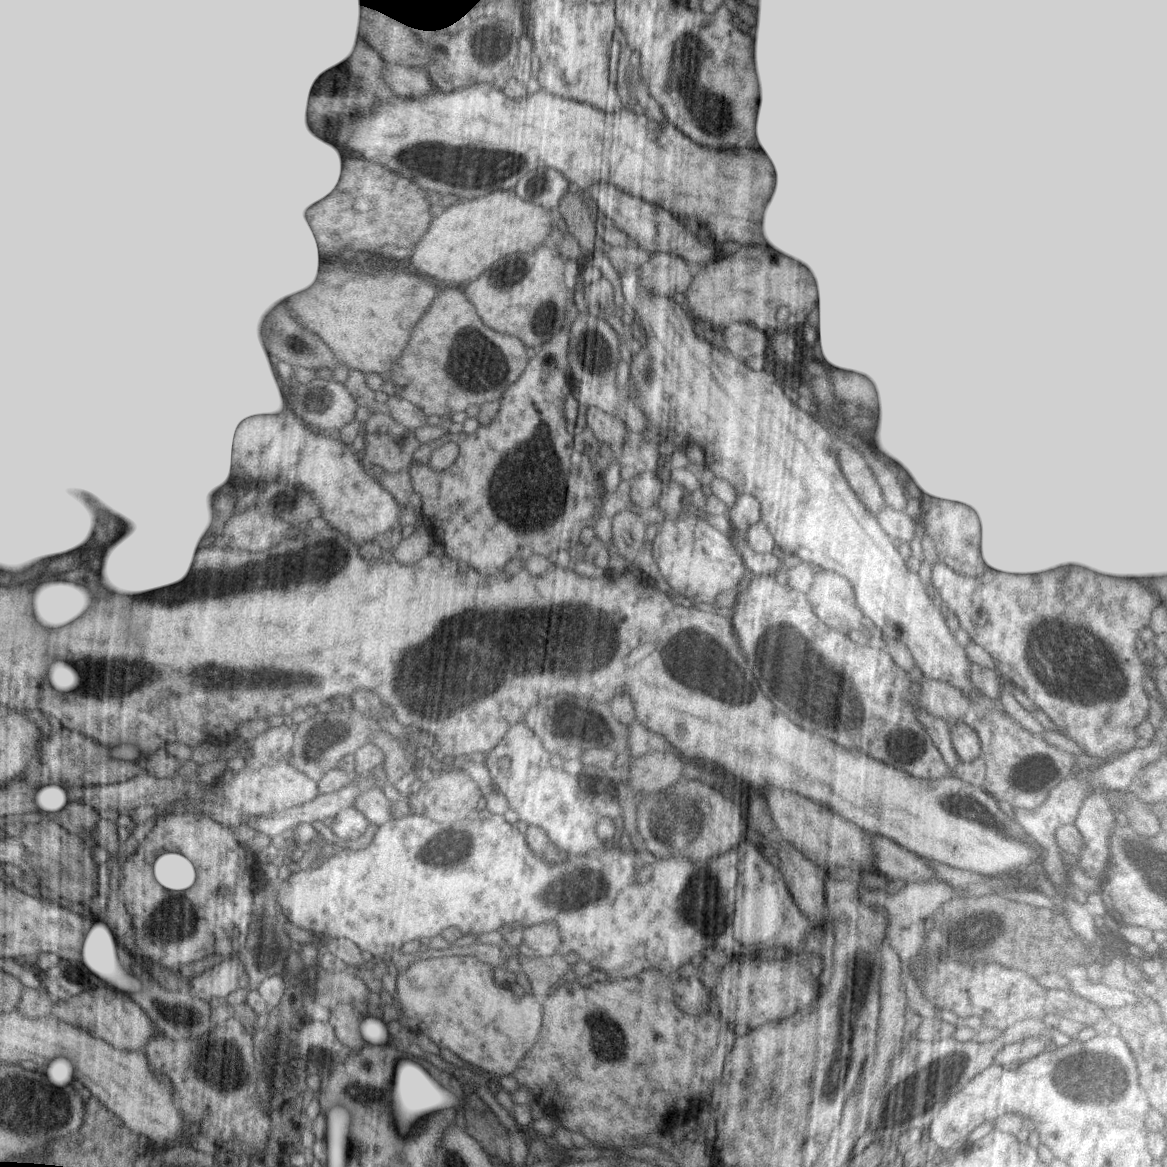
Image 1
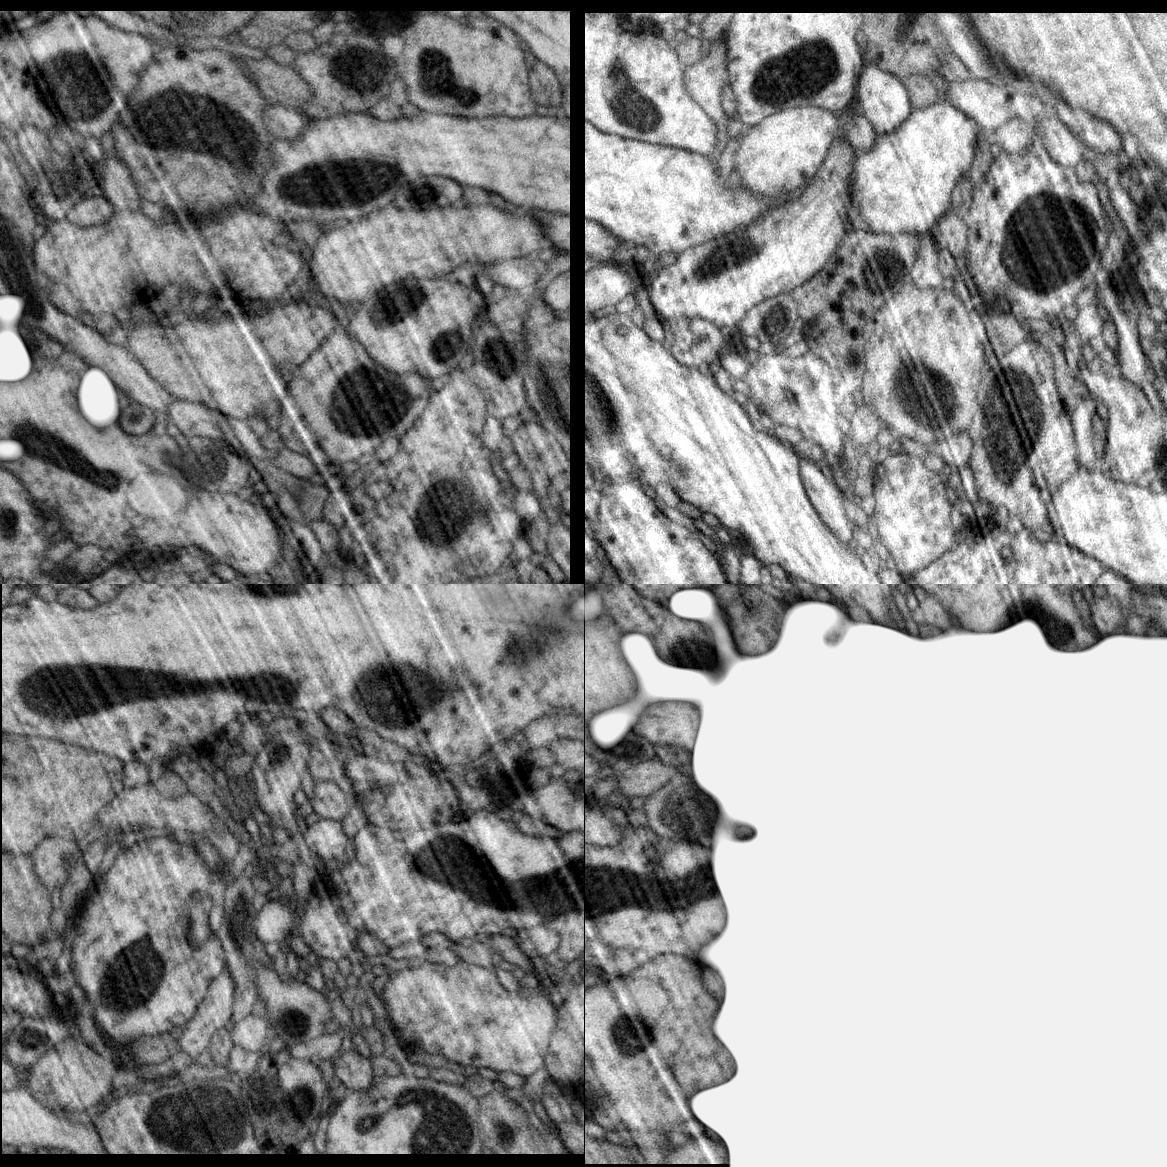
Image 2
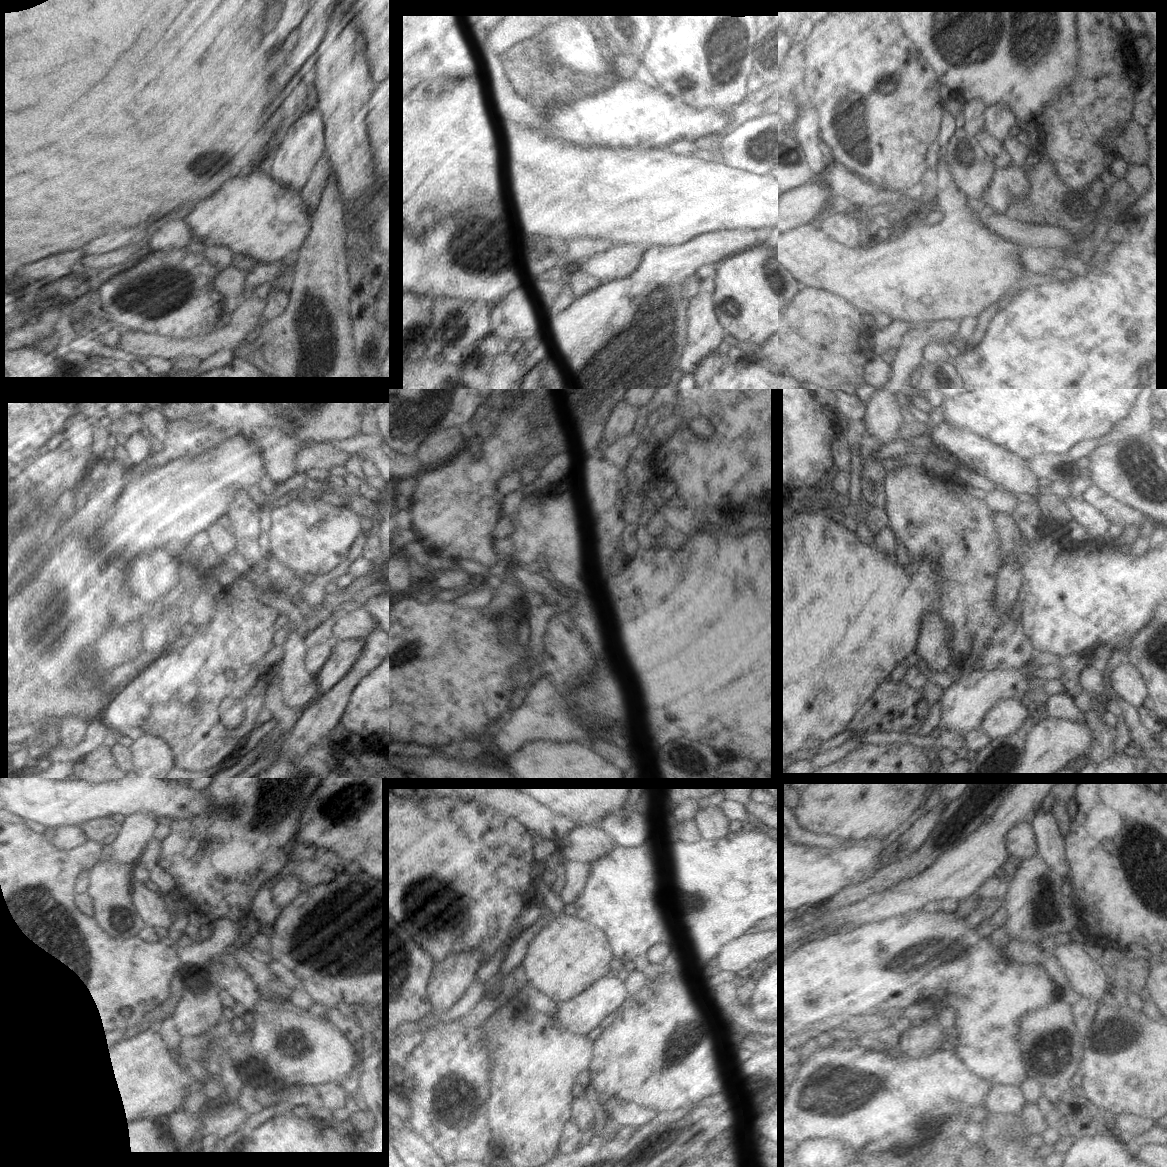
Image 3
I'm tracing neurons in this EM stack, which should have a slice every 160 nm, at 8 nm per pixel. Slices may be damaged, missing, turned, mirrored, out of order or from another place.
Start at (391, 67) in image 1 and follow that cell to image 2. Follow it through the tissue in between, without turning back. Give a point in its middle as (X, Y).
(286, 124)

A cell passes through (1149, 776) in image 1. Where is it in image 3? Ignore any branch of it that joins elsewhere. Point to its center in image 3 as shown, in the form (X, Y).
(154, 759)

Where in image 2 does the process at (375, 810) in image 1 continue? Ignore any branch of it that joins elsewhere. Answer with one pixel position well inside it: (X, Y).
(331, 803)

